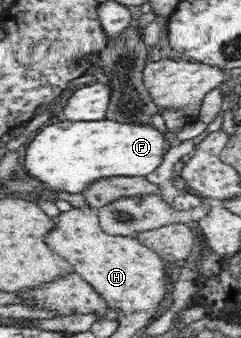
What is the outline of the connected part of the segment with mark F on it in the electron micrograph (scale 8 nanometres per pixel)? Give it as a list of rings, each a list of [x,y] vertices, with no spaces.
[[[114,120],[59,121],[38,130],[25,148],[25,172],[50,190],[82,195],[100,179],[146,176],[163,160],[165,138],[154,126],[126,124]]]

